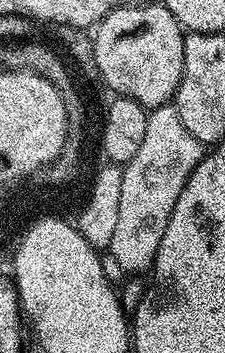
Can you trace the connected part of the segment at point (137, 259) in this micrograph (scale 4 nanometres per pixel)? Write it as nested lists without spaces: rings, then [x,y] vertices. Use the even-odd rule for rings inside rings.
[[[174,105],[150,108],[147,112],[145,138],[141,149],[123,167],[121,177],[121,210],[117,213],[117,226],[110,250],[117,256],[124,273],[150,272],[155,266],[155,254],[165,234],[165,225],[173,217],[173,205],[185,189],[185,181],[197,169],[205,154],[205,145],[185,129]]]

